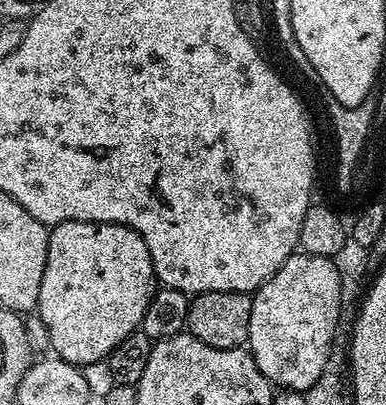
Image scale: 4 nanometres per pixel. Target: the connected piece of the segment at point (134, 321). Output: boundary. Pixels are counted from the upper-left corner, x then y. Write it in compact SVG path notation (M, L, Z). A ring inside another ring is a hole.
M64 221L53 224L48 241L48 261L44 265L44 281L40 281L37 318L44 321L50 338L49 350L57 358L85 369L93 363L109 360L112 349L142 325L148 301L156 290L154 266L144 245L144 237L119 223Z

